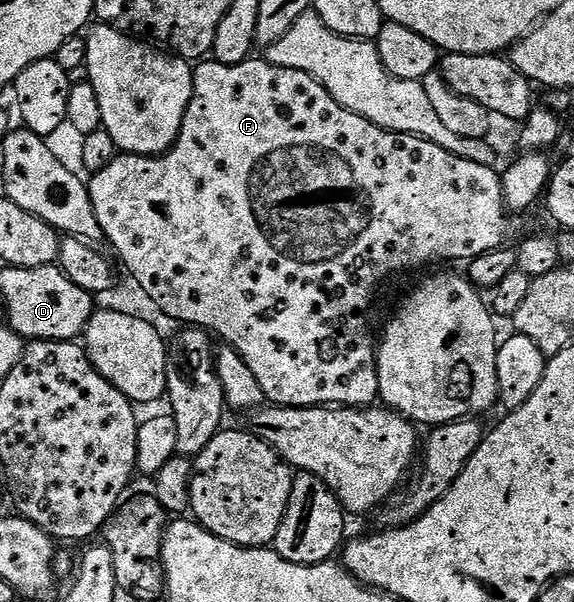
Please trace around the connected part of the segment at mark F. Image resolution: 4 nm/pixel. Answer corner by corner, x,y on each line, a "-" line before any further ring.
203,59
194,66
191,102
187,108
187,114
175,144
166,153
158,157
138,157
135,153
116,155
113,163
109,163
109,167
105,167
90,178
91,202
95,208
97,223
101,227
106,244
111,244
115,248
116,255
123,260
124,267
128,269
126,272
129,277
141,283
142,288
146,290
146,294
157,303
161,311
176,323
184,321
182,323
184,326
198,327
210,331
218,340
220,337
223,343
226,343
232,349
236,349
241,355
241,359
245,359
245,363
249,363
249,371
253,371
257,383
261,383
261,391
264,398
272,406
290,407
292,409
374,406
380,400
377,337
376,334
371,334
371,329
367,326
367,308
370,307
371,300
375,297
375,288
382,281
389,280
394,273
403,273
406,269
419,269
422,265
429,264
430,261
462,261
462,263
468,263
486,253
503,249
505,245
503,240
507,237
507,220
509,220
503,203
503,178
495,169
481,167
481,163
473,163
469,159
461,159
457,155
437,147
437,143
429,143
423,136
415,137
412,133
394,133
388,129
381,128
379,125
374,125
369,119
365,119
361,115
341,107
341,103
337,103
333,99
333,95
329,95
329,91
325,91
325,87
321,87
321,83
317,83
317,79
313,79
305,71
293,71
289,67
277,67
276,65
271,65
266,59
255,60
248,59
241,62
240,65
226,65
214,59

